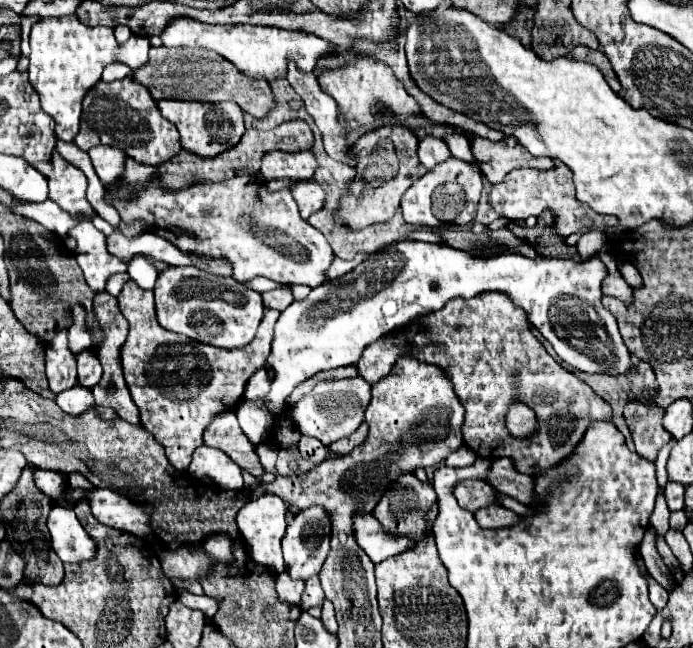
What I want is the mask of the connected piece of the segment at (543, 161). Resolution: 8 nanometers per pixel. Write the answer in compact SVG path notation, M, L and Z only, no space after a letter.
M470 136L470 150L480 166L480 172L488 178L488 182L498 184L510 170L531 166L538 170L548 170L554 166L552 159L546 156L535 157L514 140L514 136L506 136L500 142L492 142L480 136Z

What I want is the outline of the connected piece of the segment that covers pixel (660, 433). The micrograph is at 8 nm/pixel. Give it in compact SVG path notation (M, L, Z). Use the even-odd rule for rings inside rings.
M630 400L624 408L626 424L632 432L638 456L654 462L660 448L668 444L670 434L662 428L662 412L658 408L646 408L644 400Z

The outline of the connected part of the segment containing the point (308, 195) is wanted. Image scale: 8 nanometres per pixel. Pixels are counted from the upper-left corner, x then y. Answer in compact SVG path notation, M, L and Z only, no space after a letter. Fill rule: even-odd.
M314 180L296 182L292 188L292 196L294 196L298 210L300 210L300 216L304 220L308 220L314 212L318 212L326 204L326 192Z

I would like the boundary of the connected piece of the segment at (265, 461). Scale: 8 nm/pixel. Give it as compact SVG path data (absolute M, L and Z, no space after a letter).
M260 444L256 449L256 453L259 457L260 463L264 468L276 468L276 459L279 450L268 445L271 444Z

